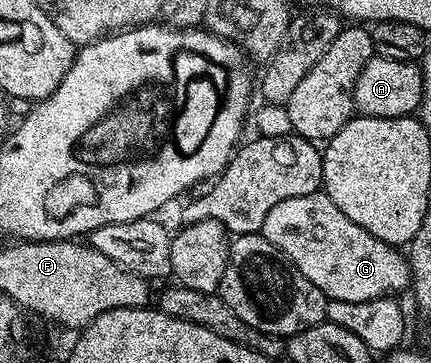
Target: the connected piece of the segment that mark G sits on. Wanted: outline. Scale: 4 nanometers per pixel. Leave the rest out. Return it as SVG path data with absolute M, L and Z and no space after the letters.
M318 192L315 194L304 194L295 196L291 200L283 200L267 212L267 220L263 220L263 228L259 231L263 237L279 252L283 252L293 261L295 268L315 284L326 296L326 299L335 301L337 304L352 304L355 302L366 302L386 296L400 295L400 290L408 291L411 286L411 275L409 272L408 257L398 247L389 246L383 240L371 236L359 224L347 220L339 208L325 193Z

